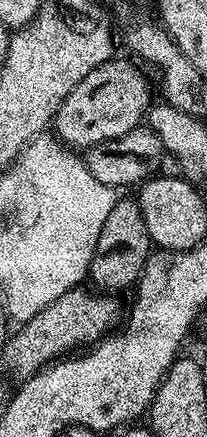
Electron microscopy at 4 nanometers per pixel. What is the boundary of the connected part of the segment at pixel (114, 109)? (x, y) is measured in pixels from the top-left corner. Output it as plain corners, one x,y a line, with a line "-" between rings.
113,59
99,65
86,75
86,79
82,79
82,83
78,83
78,87
74,87
74,91
70,91
70,95
66,95
54,118
55,136
65,146
84,151
91,145
101,145
103,141
113,141
126,135
145,120
154,101
152,89
144,78
145,70
128,61

